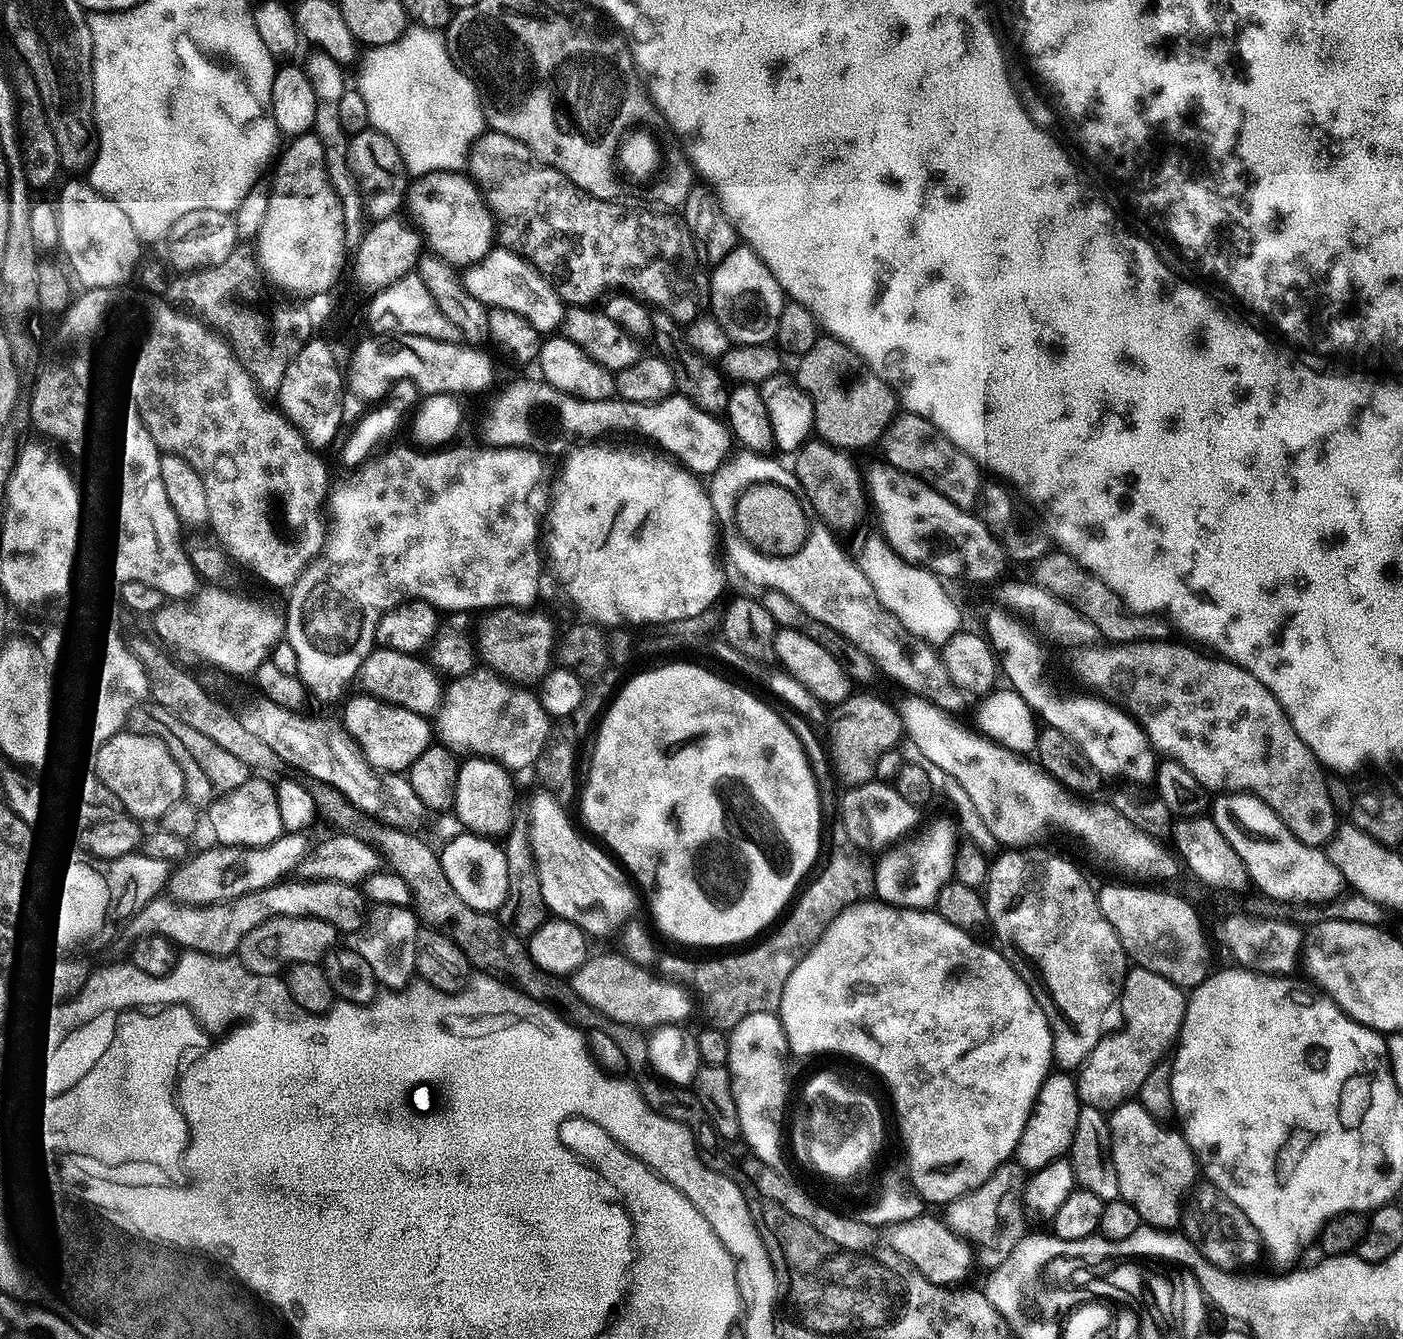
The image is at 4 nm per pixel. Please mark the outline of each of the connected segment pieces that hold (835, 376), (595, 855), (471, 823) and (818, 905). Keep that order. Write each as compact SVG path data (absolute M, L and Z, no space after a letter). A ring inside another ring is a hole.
M824 334L799 357L797 364L800 365L794 371L794 379L814 406L812 426L819 439L845 450L868 448L883 441L885 433L898 416L898 397L855 350Z
M540 790L537 793L532 805L527 805L526 811L530 821L534 858L538 866L538 882L542 882L542 898L546 898L549 913L578 926L589 937L612 936L616 931L617 935L635 917L632 915L636 912L637 889L618 867L617 861L599 843L593 842L587 835L584 837L576 833L571 818L564 813L567 812L565 805L553 799L549 792Z
M469 755L460 765L458 772L458 782L456 783L456 803L454 813L458 819L464 823L463 827L467 831L475 832L478 836L489 838L503 838L508 835L512 828L512 817L518 811L516 805L516 788L512 785L513 773L504 768L497 760L490 760L487 756Z
M848 852L834 853L824 872L818 872L811 877L812 885L810 880L787 915L779 921L775 929L777 932L769 940L761 939L756 942L761 944L753 943L749 952L736 950L733 951L736 952L733 956L724 956L721 960L692 961L683 960L680 956L665 958L664 968L669 972L665 973L683 982L697 997L700 995L709 1014L717 1020L713 1021L721 1029L731 1030L750 1014L776 1012L782 1002L782 990L786 990L790 974L794 974L794 966L798 966L798 962L802 962L802 958L818 942L818 938L822 938L826 926L830 926L847 908L873 895L873 869L867 868L858 857L851 856Z

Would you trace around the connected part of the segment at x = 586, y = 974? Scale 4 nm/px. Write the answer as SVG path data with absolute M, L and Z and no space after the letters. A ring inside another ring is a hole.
M623 954L595 956L585 960L570 980L572 989L594 1010L614 1018L614 1022L641 1030L661 1028L664 1024L685 1023L684 1019L692 1012L693 1000L687 987L668 978L659 980L655 971L639 968Z

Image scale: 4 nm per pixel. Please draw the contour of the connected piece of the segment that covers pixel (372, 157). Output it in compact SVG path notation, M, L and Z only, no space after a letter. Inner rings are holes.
M369 130L351 137L348 161L364 203L364 211L373 221L397 215L405 207L410 177L402 162L402 154L398 154L398 146L394 146L386 134Z

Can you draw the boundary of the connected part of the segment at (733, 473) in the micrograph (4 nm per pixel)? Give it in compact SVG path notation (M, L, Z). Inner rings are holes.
M747 450L741 451L741 456L733 455L725 464L713 473L710 483L707 485L708 496L712 499L712 509L716 512L717 521L728 532L737 532L740 536L756 536L761 532L768 540L784 540L780 552L736 552L732 556L732 564L752 584L757 584L760 590L778 590L790 598L790 602L798 602L810 618L818 618L818 622L826 622L830 630L838 630L842 638L854 642L858 650L866 650L870 658L879 666L885 677L897 680L906 691L912 692L913 697L921 696L934 706L941 708L943 712L960 714L964 708L966 694L950 678L946 670L941 653L933 645L920 640L917 636L906 630L898 618L878 598L874 586L870 586L870 578L860 569L859 563L852 560L844 553L844 548L832 537L833 529L825 524L816 511L810 506L810 502L800 491L800 484L796 481L796 474L791 467L779 464L771 460L771 455L757 454ZM767 484L773 484L776 488L784 491L784 516L736 516L740 512L740 499L747 494L751 488L764 488Z

